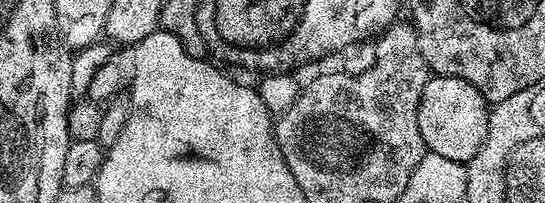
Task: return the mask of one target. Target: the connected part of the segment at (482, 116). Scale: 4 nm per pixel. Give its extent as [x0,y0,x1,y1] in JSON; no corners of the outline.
[417,77,489,161]

